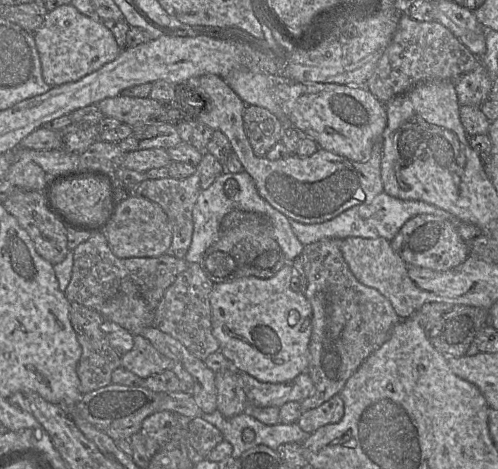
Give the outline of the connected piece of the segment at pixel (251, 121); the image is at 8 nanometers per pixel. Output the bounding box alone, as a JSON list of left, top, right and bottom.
[243,105,283,157]

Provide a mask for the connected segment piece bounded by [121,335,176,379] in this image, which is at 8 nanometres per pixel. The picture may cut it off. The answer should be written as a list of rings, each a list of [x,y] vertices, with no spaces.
[[[134,335],[133,348],[121,356],[121,366],[145,379],[173,368],[176,361],[160,353],[149,340]]]

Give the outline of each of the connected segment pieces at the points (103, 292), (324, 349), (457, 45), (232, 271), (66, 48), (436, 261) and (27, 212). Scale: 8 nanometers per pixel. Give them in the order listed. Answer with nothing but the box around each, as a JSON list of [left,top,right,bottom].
[[64,233,190,311],[300,239,401,413],[366,14,480,104],[200,211,288,283],[34,4,122,87],[390,214,470,271],[2,188,69,265]]

